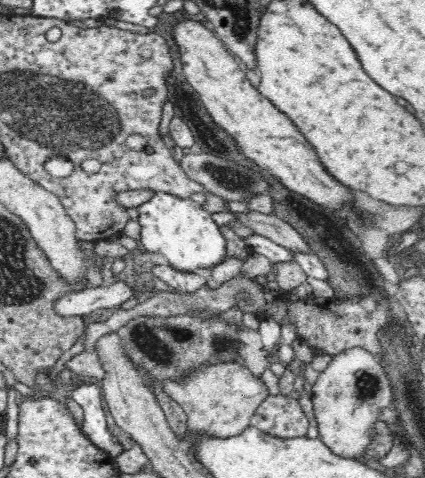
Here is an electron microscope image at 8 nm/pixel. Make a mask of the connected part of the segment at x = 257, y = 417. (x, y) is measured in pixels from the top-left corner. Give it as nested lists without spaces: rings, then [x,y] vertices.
[[[280,392],[275,396],[268,394],[268,397],[257,407],[255,414],[251,417],[250,426],[258,428],[263,434],[287,440],[287,438],[305,437],[311,422],[305,416],[305,412],[303,412],[303,408],[297,399]]]

